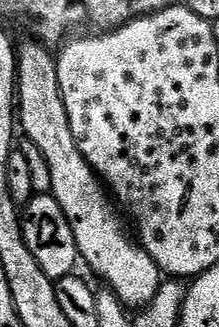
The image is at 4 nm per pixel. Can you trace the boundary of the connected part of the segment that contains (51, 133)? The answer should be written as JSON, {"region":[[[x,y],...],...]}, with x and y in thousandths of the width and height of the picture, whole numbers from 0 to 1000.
{"region":[[[160,119],[137,122],[110,138],[91,135],[78,150],[78,370],[96,385],[100,416],[183,456],[205,498],[219,502],[237,538],[228,599],[260,609],[279,645],[297,645],[297,670],[315,670],[315,694],[333,694],[333,731],[361,758],[374,807],[397,807],[562,933],[671,933],[699,902],[717,902],[735,869],[726,810],[653,765],[648,749],[580,728],[580,713],[562,703],[566,667],[530,618],[498,599],[447,535],[416,520],[388,474],[370,474],[333,425],[315,352],[297,339],[260,242],[256,177],[210,135]]]}

